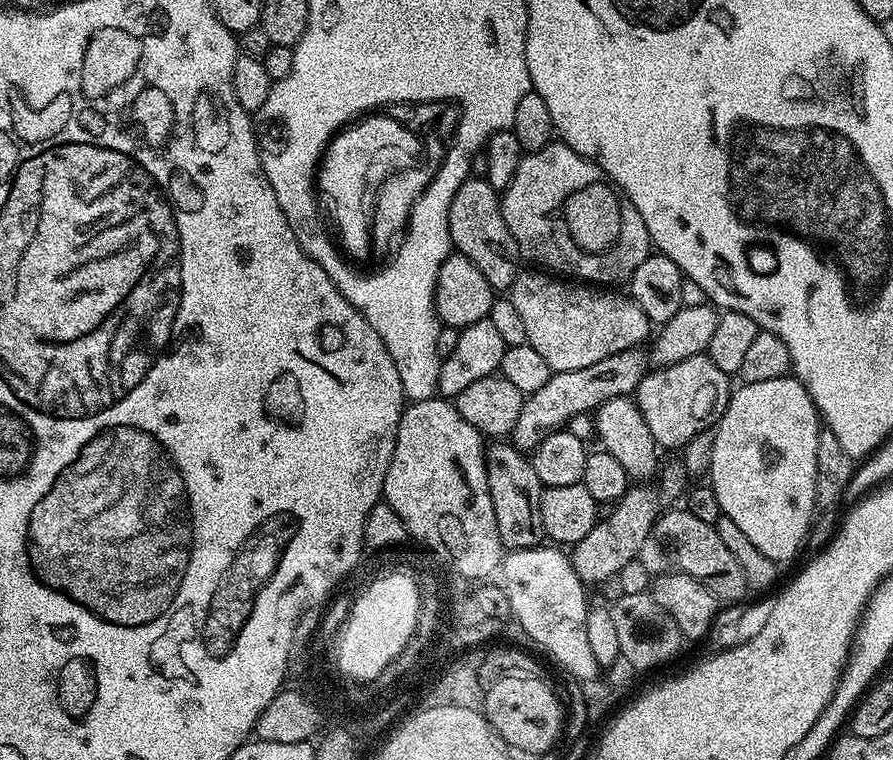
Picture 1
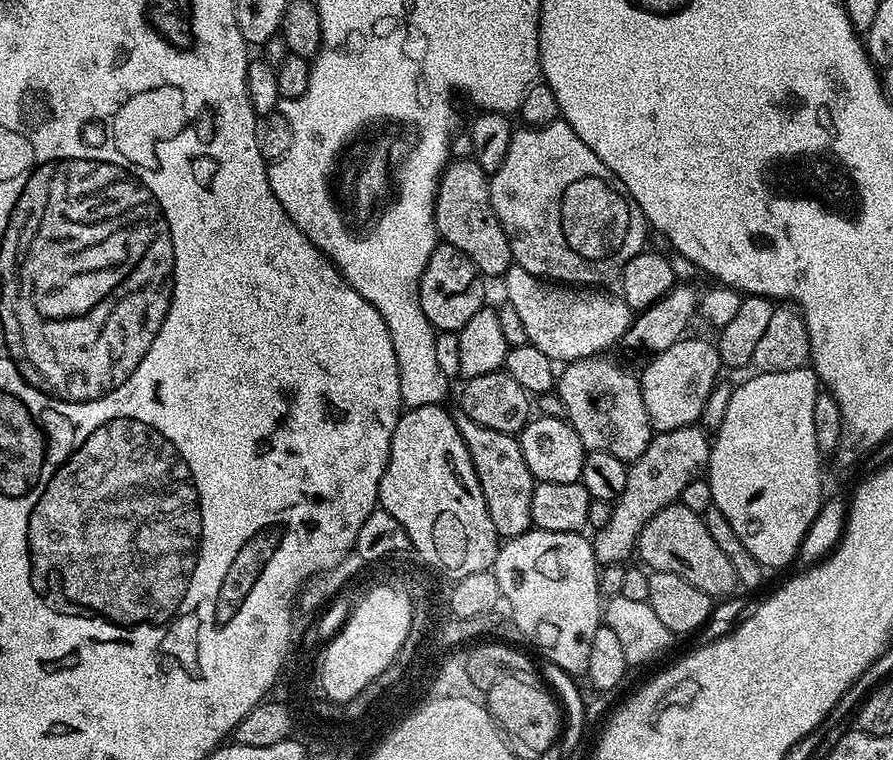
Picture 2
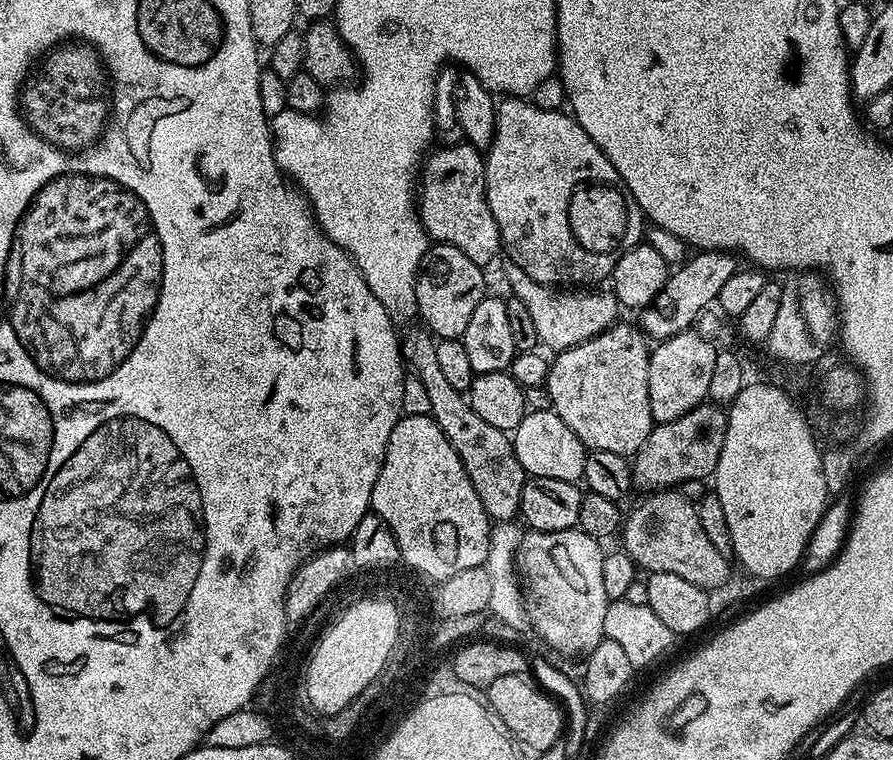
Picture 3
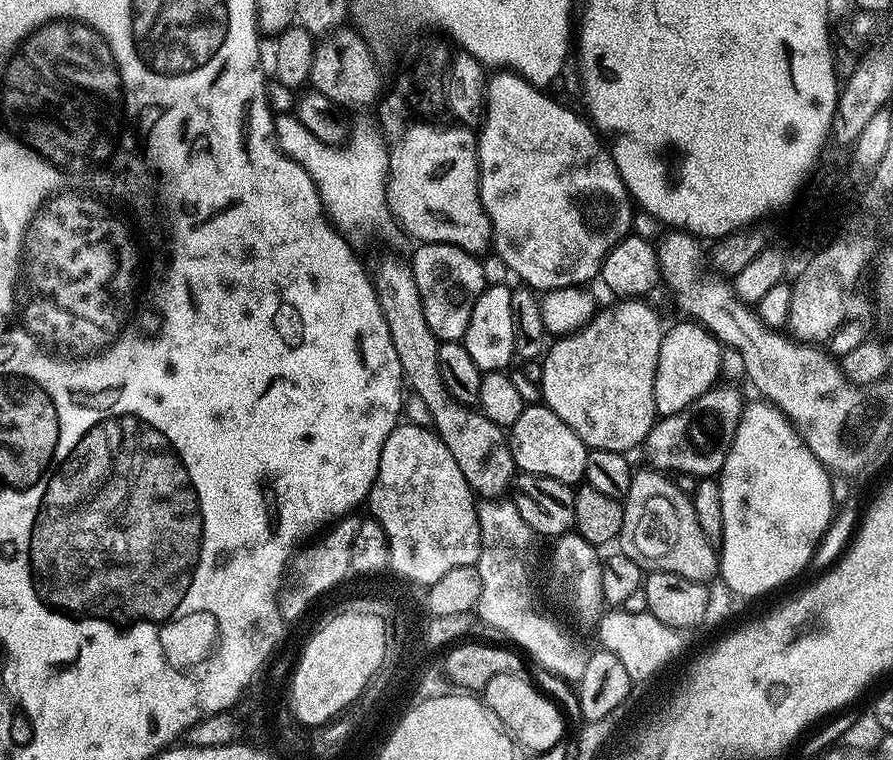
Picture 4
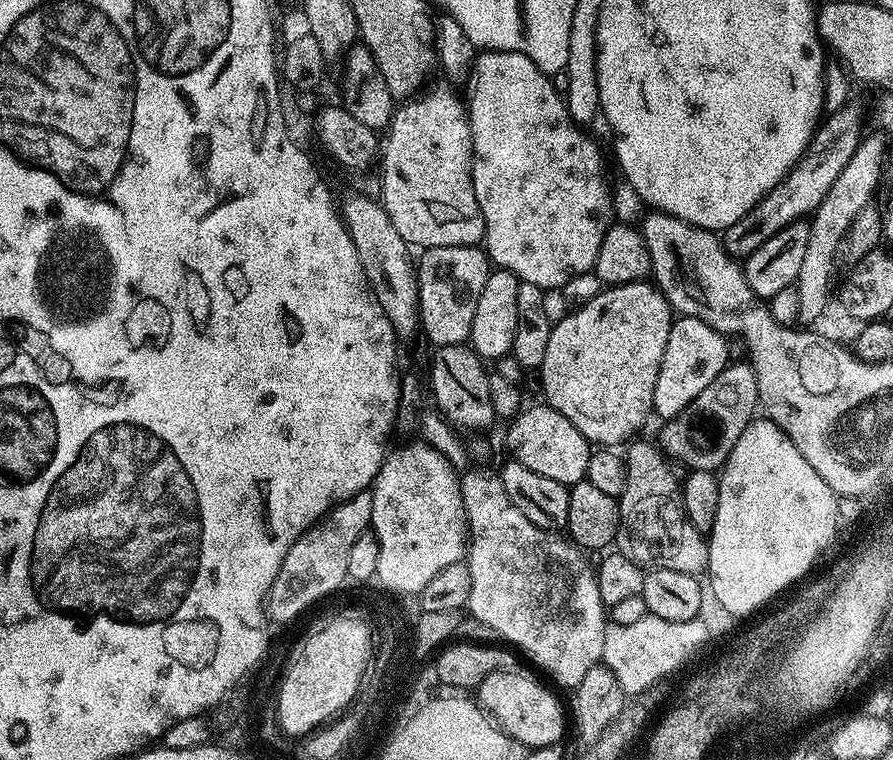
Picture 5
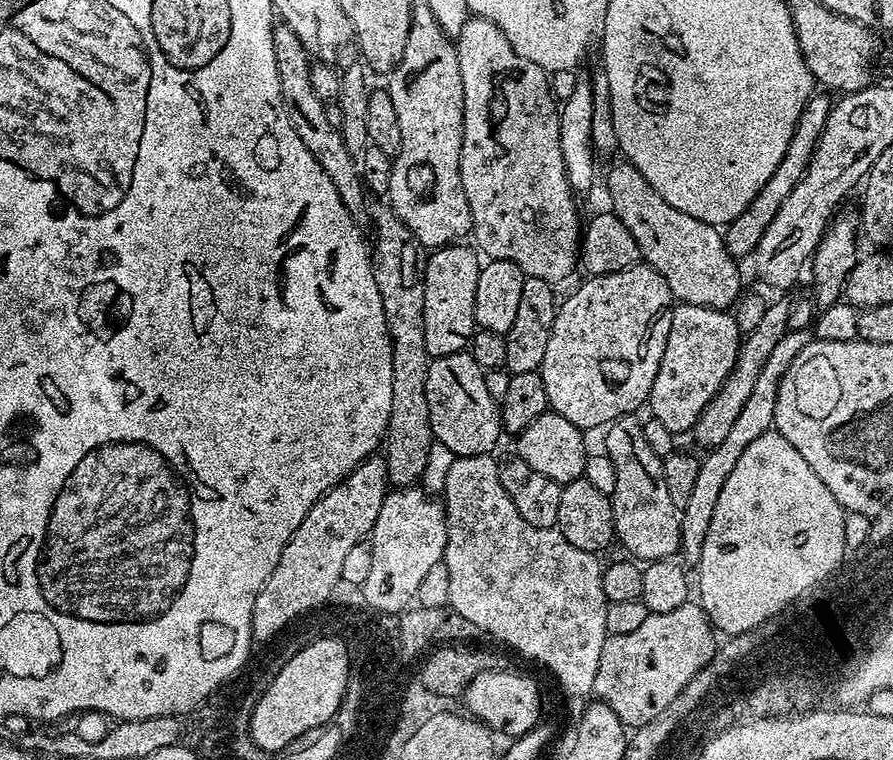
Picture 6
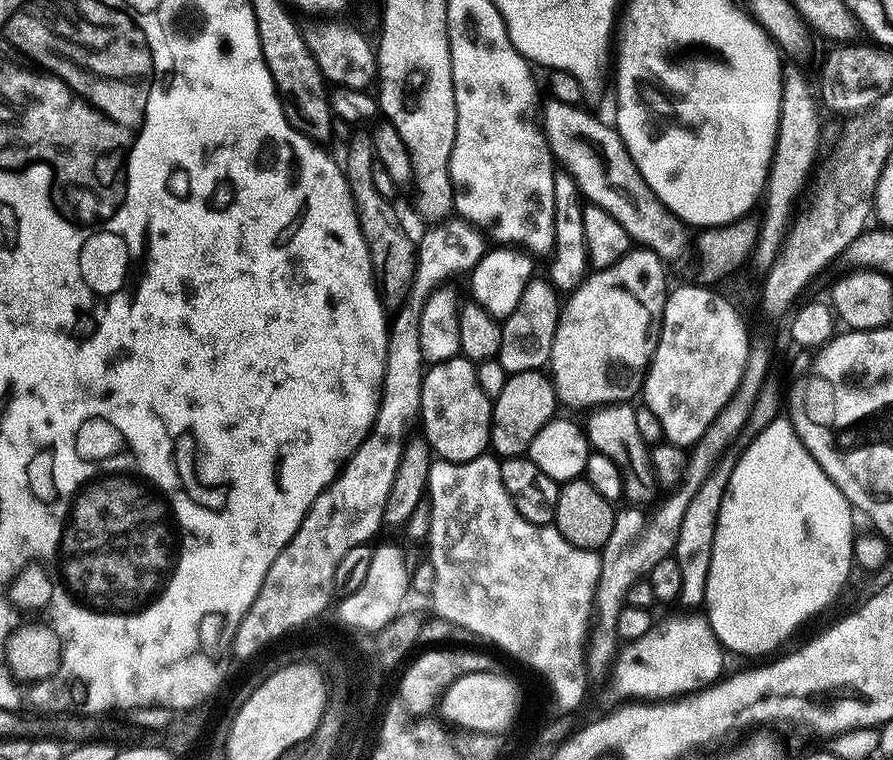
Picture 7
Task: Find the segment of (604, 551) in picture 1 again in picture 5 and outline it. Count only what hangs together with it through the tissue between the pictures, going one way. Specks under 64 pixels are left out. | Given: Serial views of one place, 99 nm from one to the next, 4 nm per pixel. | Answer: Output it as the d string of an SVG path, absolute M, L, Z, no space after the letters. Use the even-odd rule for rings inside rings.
M729 363L728 367L723 368L718 374L718 378L714 378L714 382L710 382L710 386L706 386L706 390L702 390L702 394L698 394L694 402L690 402L690 406L681 410L673 420L663 421L664 429L660 432L660 440L658 439L659 447L665 457L671 458L677 465L678 463L685 464L685 469L706 470L707 472L719 470L724 467L730 450L734 450L734 442L742 438L742 430L746 430L746 426L751 424L757 415L759 402L756 372L751 363Z

